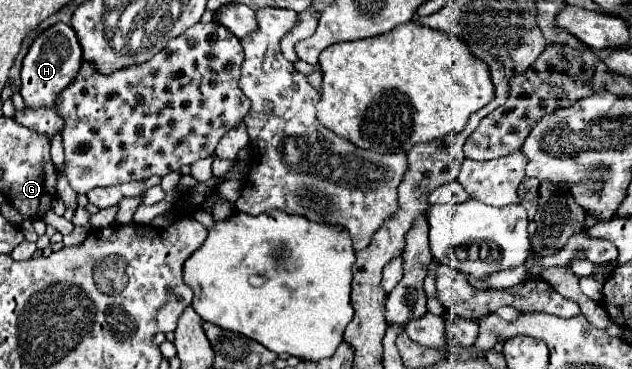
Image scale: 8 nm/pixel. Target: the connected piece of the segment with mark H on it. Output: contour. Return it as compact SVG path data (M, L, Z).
M56 23L48 27L30 47L28 55L22 61L22 99L28 109L54 107L60 91L68 87L82 65L82 49L78 45L76 33L66 23Z

